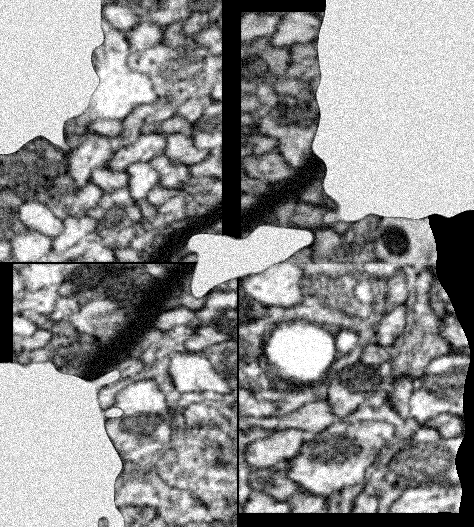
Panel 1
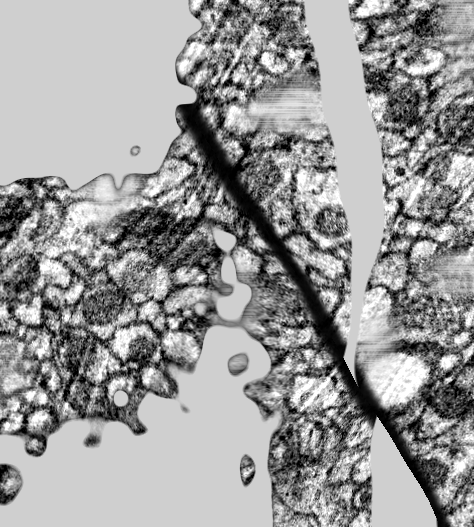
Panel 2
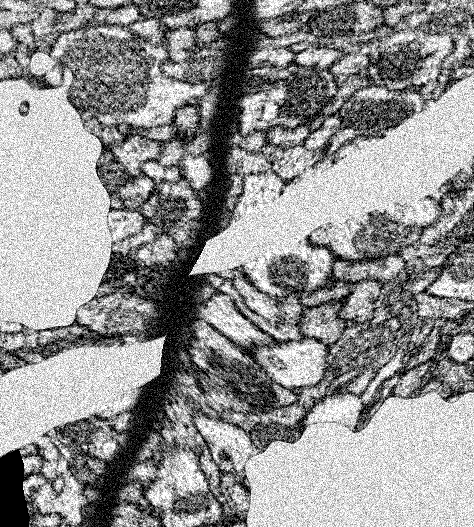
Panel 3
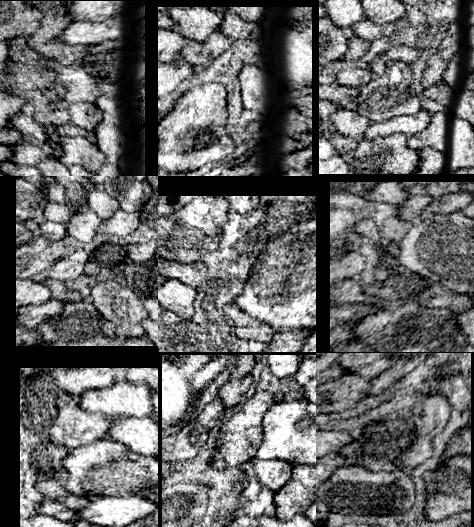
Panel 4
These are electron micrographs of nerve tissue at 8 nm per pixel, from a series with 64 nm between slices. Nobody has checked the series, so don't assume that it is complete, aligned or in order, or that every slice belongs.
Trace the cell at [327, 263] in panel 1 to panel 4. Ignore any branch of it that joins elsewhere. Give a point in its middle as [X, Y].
[175, 298]

